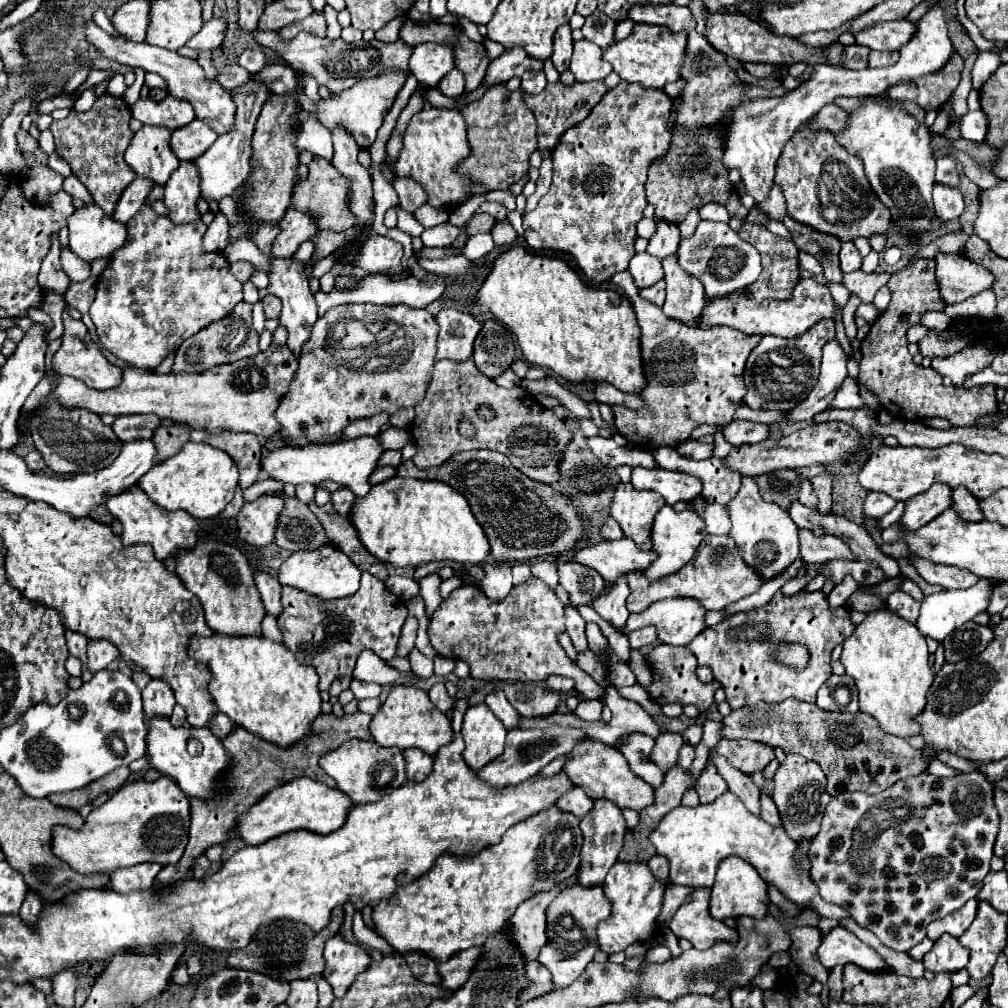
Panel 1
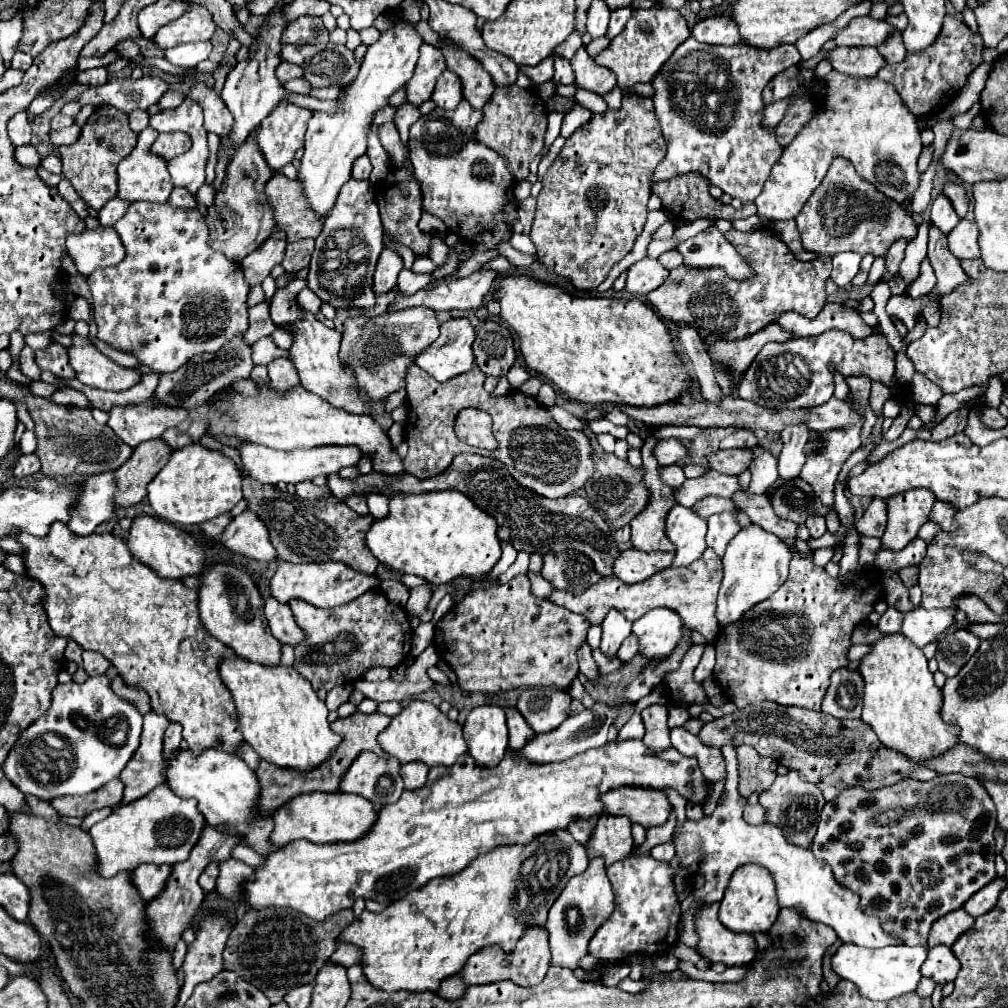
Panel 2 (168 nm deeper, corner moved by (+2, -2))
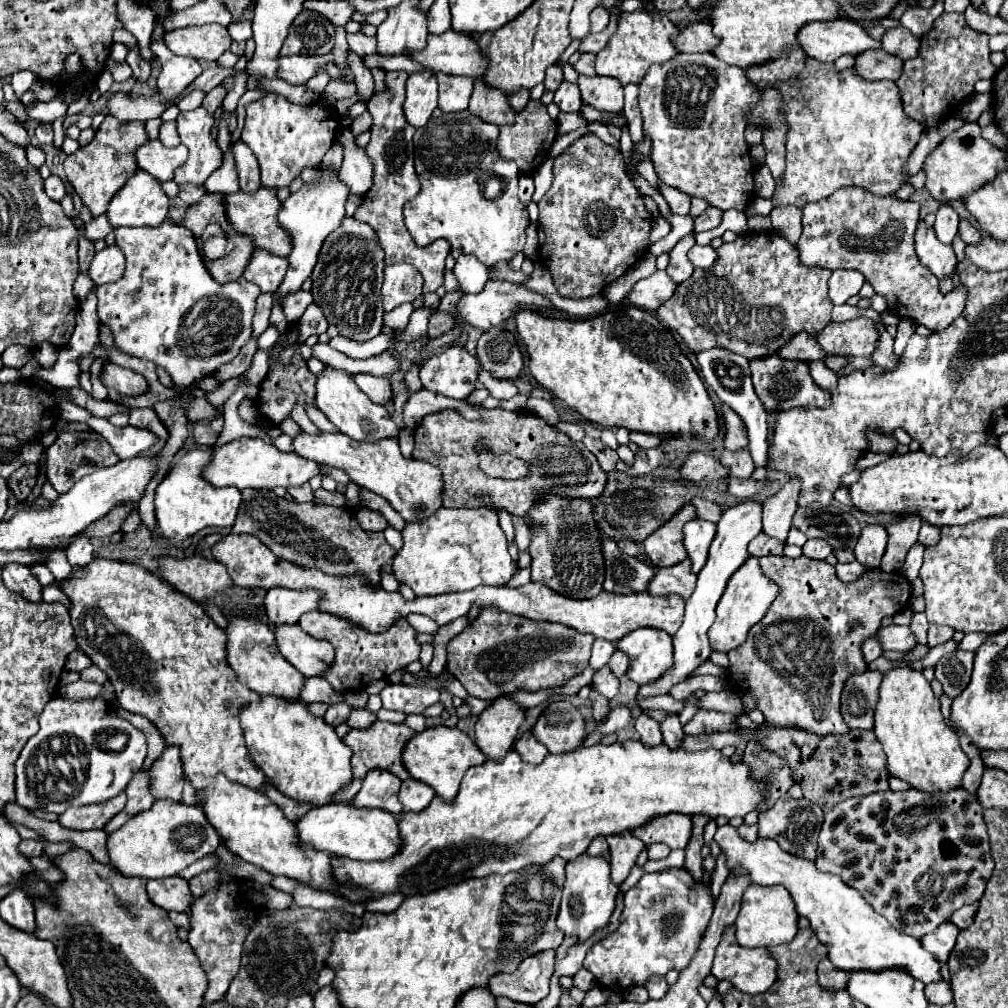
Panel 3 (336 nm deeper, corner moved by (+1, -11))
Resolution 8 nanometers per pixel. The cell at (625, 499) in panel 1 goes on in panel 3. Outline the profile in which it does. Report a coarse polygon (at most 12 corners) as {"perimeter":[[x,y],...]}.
{"perimeter":[[685,503],[641,545],[655,567],[671,567],[687,557],[683,523],[695,519]]}

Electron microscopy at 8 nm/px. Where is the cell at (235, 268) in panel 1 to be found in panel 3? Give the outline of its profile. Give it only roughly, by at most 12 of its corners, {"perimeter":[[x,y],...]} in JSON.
{"perimeter":[[253,251],[243,277],[263,293],[277,291],[287,259]]}

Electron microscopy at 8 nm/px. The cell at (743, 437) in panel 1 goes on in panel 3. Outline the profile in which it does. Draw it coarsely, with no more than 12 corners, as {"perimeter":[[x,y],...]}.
{"perimeter":[[727,451],[719,461],[733,477],[747,479],[753,471],[751,453]]}

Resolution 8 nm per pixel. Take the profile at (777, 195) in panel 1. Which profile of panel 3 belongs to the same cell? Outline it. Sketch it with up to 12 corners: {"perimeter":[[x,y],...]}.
{"perimeter":[[793,49],[747,69],[785,99],[773,207],[887,197],[923,127],[893,81]]}

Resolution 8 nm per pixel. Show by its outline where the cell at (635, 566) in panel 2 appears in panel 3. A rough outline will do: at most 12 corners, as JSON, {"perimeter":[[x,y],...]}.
{"perimeter":[[691,561],[655,569],[647,591],[689,599],[697,575]]}

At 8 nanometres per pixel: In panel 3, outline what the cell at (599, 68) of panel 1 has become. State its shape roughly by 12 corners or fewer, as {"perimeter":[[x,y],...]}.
{"perimeter":[[611,77],[577,79],[583,103],[621,111],[623,87]]}

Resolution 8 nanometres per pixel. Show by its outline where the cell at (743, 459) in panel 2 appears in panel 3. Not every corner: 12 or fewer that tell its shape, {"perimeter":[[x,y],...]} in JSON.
{"perimeter":[[691,453],[681,467],[689,481],[719,481],[729,471],[705,453]]}

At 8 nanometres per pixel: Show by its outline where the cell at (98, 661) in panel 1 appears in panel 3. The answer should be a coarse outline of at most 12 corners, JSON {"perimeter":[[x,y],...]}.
{"perimeter":[[91,665],[81,671],[81,681],[103,685],[107,681],[99,667]]}

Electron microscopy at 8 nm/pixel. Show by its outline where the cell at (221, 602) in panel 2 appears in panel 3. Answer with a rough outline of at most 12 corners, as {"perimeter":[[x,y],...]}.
{"perimeter":[[233,615],[227,663],[259,695],[299,699],[305,677],[269,625]]}

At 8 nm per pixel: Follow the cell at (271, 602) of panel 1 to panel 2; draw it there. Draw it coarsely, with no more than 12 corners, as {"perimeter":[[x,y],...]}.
{"perimeter":[[264,604],[272,634],[282,644],[306,640],[288,604]]}

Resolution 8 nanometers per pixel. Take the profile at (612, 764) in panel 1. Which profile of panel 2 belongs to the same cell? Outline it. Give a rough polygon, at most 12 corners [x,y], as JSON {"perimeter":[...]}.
{"perimeter":[[610,790],[612,816],[644,828],[662,826],[672,812],[660,790]]}

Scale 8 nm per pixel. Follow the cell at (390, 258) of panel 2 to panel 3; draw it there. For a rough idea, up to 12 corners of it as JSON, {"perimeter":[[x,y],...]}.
{"perimeter":[[407,263],[385,267],[385,311],[415,301],[423,277]]}

